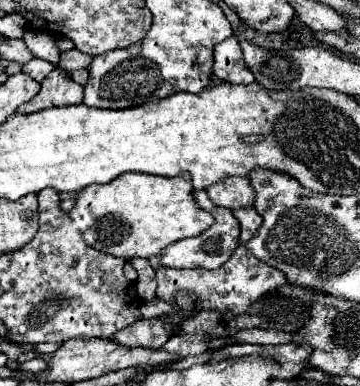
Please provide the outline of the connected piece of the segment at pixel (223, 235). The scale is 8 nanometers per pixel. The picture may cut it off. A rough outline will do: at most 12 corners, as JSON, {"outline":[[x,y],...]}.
{"outline":[[229,209],[209,211],[201,235],[165,247],[157,259],[171,269],[217,269],[239,247]]}

